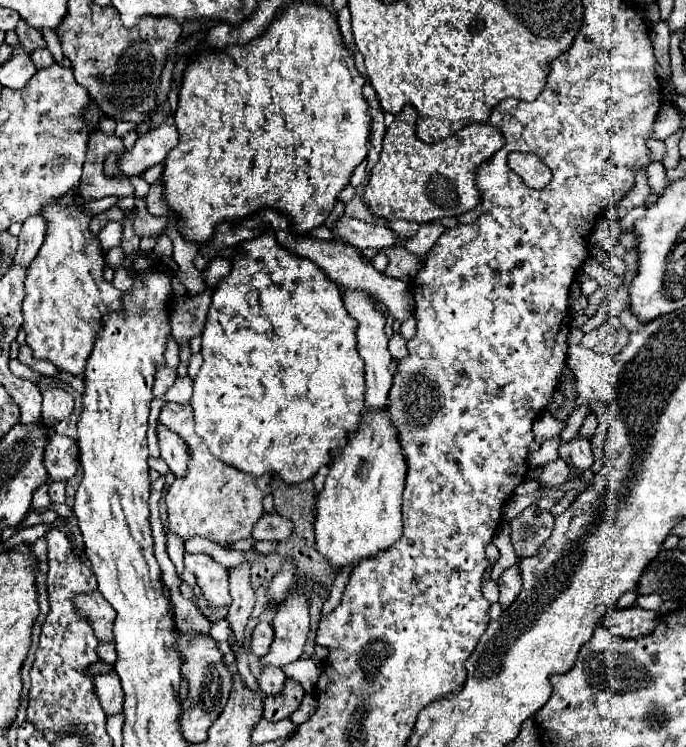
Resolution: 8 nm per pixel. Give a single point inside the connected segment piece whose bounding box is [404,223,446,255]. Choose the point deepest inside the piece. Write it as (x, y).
(428, 234)

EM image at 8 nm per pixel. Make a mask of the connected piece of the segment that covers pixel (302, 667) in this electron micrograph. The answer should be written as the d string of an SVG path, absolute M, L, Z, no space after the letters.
M313 658L300 659L281 669L288 678L298 681L306 692L313 691L320 677L320 664Z

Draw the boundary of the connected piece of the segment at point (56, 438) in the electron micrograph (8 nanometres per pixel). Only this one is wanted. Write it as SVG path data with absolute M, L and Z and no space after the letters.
M50 433L50 441L46 445L46 451L44 451L44 467L48 469L48 475L50 475L50 481L70 481L78 469L80 461L78 461L78 445L72 437L64 437L64 435L58 435L58 433Z

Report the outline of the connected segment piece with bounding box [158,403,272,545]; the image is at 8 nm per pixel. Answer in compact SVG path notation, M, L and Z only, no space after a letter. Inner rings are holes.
M166 403L158 419L168 429L178 433L190 449L186 477L176 477L164 497L170 515L170 531L180 535L182 541L188 541L192 537L206 537L218 545L234 545L240 539L248 539L254 523L264 513L262 499L270 493L272 475L264 473L260 477L254 477L216 459L194 431L194 417L190 405Z

